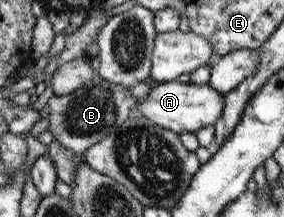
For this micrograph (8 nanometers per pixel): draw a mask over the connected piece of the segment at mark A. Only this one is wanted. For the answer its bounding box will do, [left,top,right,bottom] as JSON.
[137,82,223,135]

